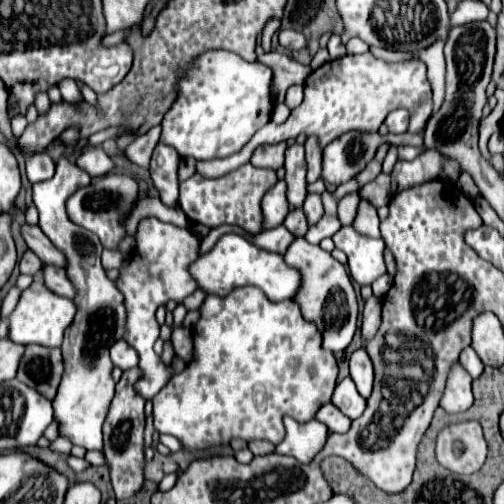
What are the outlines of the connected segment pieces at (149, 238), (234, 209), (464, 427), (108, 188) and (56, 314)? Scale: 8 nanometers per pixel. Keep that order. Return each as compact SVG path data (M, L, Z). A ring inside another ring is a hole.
M154 216L140 220L134 236L136 246L132 258L126 266L118 270L120 274L114 284L120 288L120 292L124 292L124 308L128 316L128 332L124 334L124 340L138 352L138 368L142 372L134 388L140 392L140 396L150 400L156 392L160 392L160 388L164 388L164 384L168 384L172 376L180 374L186 366L186 362L178 356L174 356L174 360L166 366L162 358L154 352L152 346L160 334L154 312L160 304L166 304L168 300L184 300L198 288L188 272L188 264L194 262L198 256L200 236L194 234L190 228L176 228L174 224L156 220Z
M244 164L238 170L214 180L194 174L192 178L180 182L178 204L190 222L198 222L210 228L216 228L220 224L238 224L250 234L258 234L264 228L260 202L262 196L276 184L276 180L278 178L274 170L262 170L252 164Z
M478 422L446 426L436 442L438 462L458 474L474 474L486 460L486 440Z
M108 174L108 176L92 180L84 188L78 188L70 196L70 200L66 204L66 212L74 224L92 228L94 234L98 234L98 238L102 240L102 244L106 248L116 250L118 242L126 236L122 222L124 222L126 214L132 210L132 206L136 202L136 194L138 194L138 184L134 178L130 178L126 174Z
M34 278L34 282L26 290L22 290L14 312L10 314L10 340L18 344L40 344L46 348L58 348L62 344L64 330L72 322L74 314L76 306L72 300L48 292L42 280Z

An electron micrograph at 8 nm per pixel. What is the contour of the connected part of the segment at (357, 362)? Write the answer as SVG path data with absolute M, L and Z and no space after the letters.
M358 348L350 356L350 378L354 380L358 392L368 398L372 392L372 382L374 382L374 368L370 362L370 356L366 354L364 348Z

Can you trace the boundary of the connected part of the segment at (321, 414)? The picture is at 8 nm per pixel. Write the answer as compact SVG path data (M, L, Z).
M324 404L320 410L318 410L318 414L316 414L316 420L320 420L322 424L326 424L328 426L328 430L330 432L348 432L348 428L350 428L350 418L348 416L344 416L334 404Z

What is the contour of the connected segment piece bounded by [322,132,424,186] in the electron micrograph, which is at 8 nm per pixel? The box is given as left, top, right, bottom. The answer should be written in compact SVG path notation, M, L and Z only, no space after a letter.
M346 132L346 134L338 136L336 140L332 140L324 148L324 152L322 152L322 180L330 182L334 186L352 180L374 158L374 154L382 142L392 142L396 146L408 144L408 146L424 148L422 136L418 136L418 134L414 134L410 140L408 134L380 136L378 132L374 132L374 134Z

